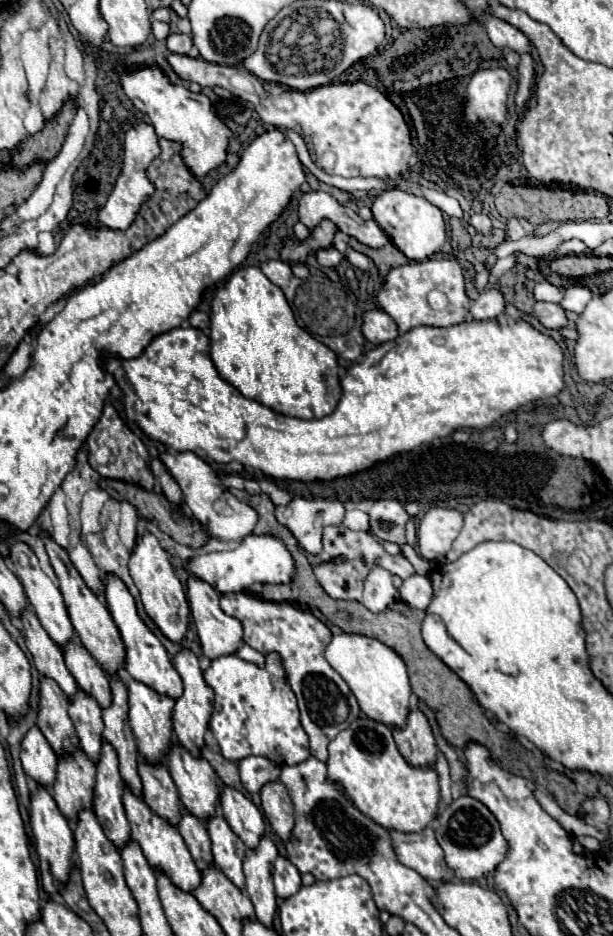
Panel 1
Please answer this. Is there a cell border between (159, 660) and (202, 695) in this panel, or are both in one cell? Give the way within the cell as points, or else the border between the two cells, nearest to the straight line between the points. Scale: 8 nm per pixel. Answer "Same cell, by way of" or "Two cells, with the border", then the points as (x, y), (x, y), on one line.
Two cells, with the border (172, 656), (174, 668), (177, 669), (177, 671), (179, 672), (184, 687), (184, 691), (181, 697), (175, 700)

